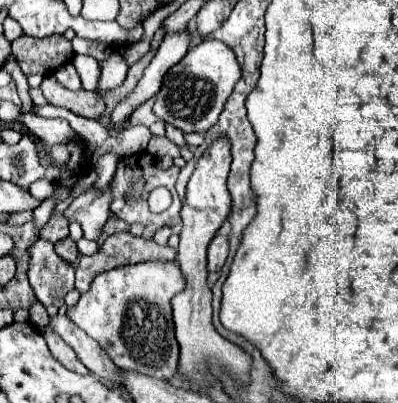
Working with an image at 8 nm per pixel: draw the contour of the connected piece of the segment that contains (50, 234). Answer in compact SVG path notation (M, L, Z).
M54 211L52 217L50 217L50 221L48 221L48 225L42 229L40 237L46 239L46 241L50 241L50 243L56 243L56 241L68 237L68 219L64 217L64 213Z

